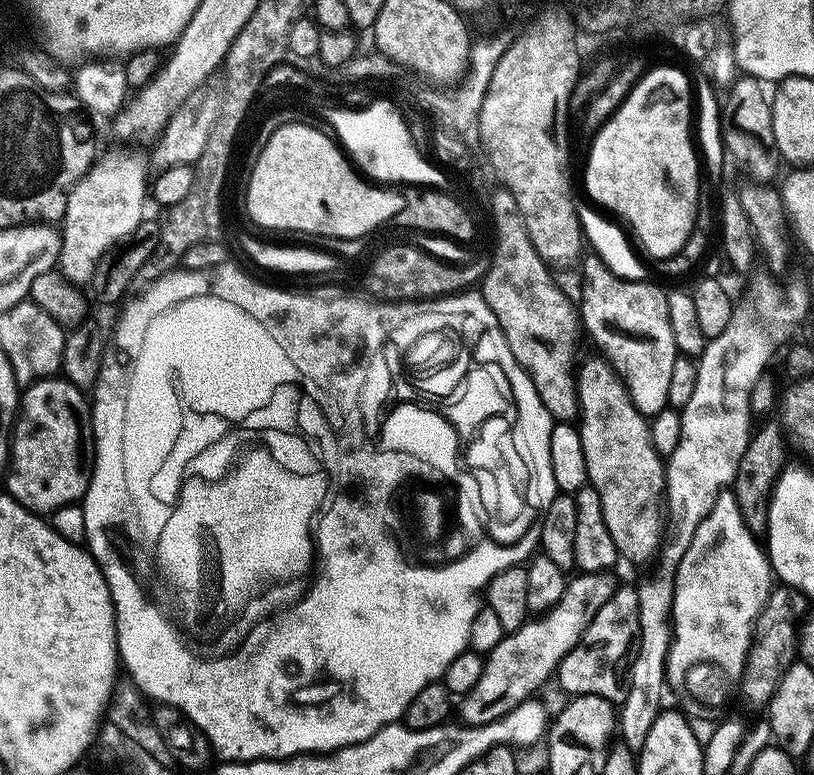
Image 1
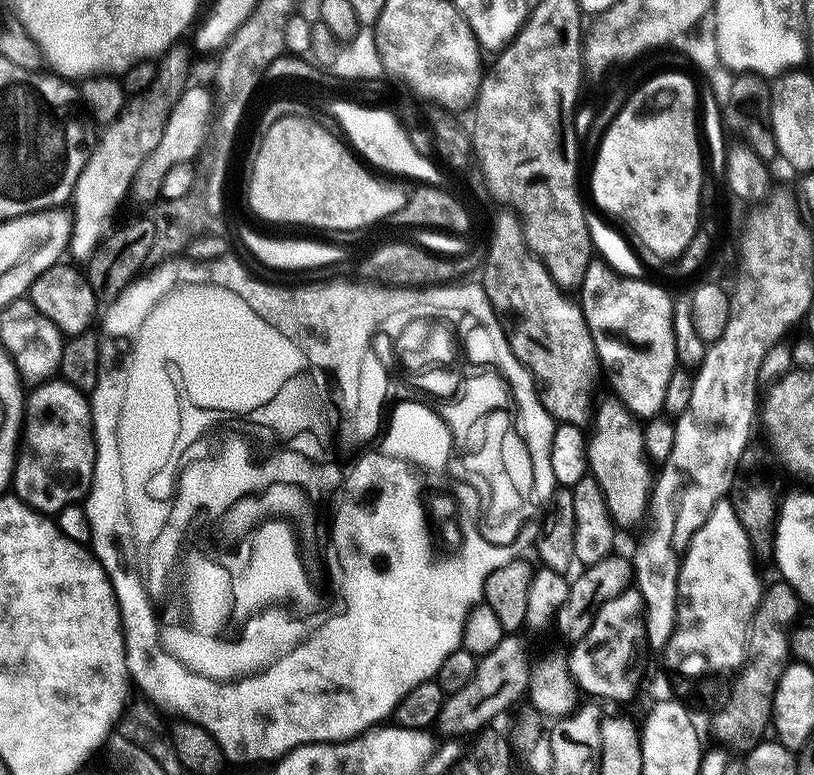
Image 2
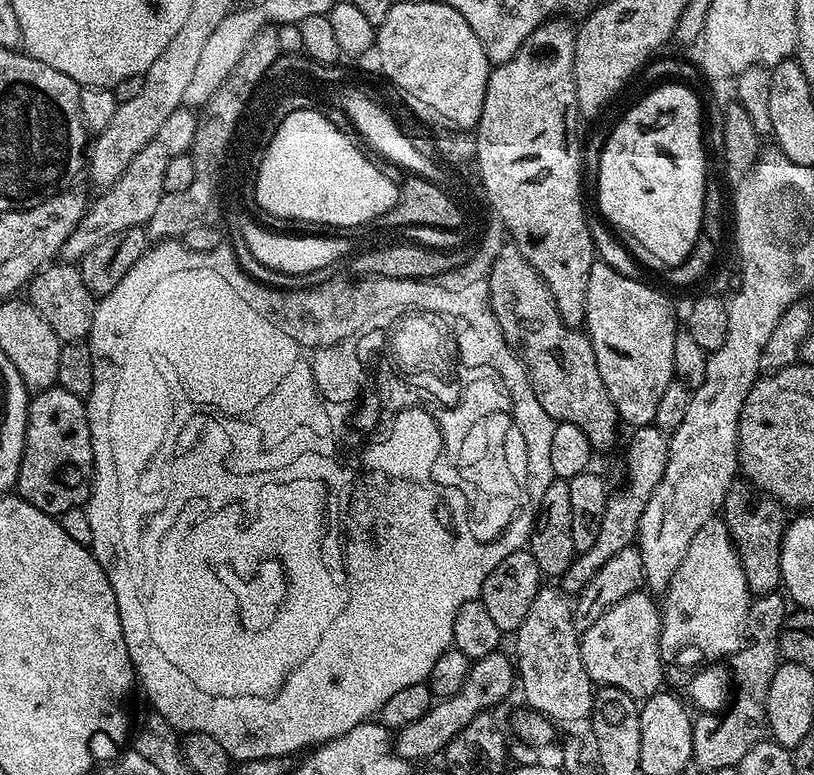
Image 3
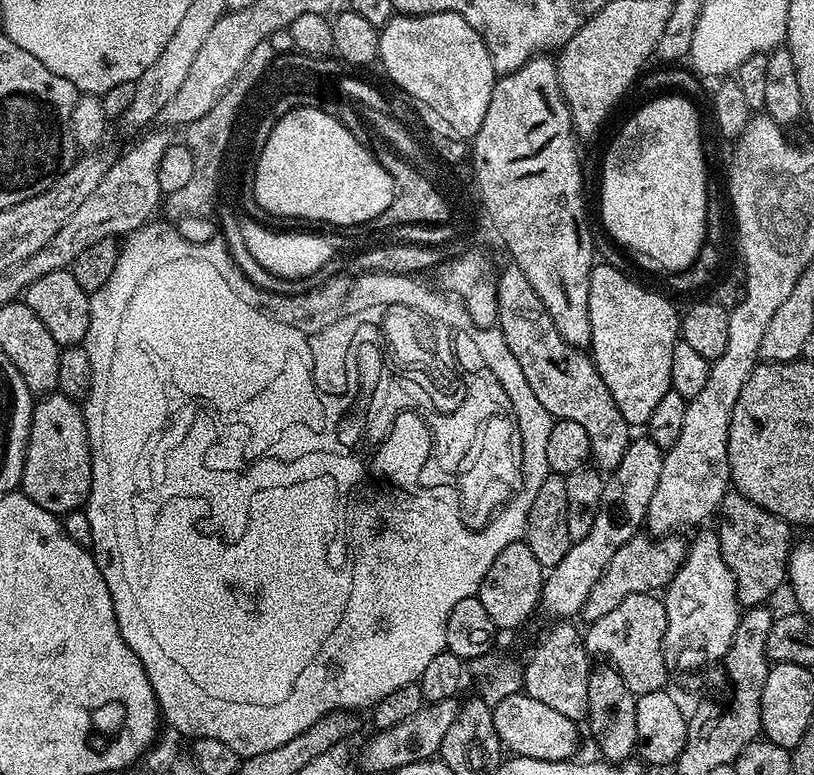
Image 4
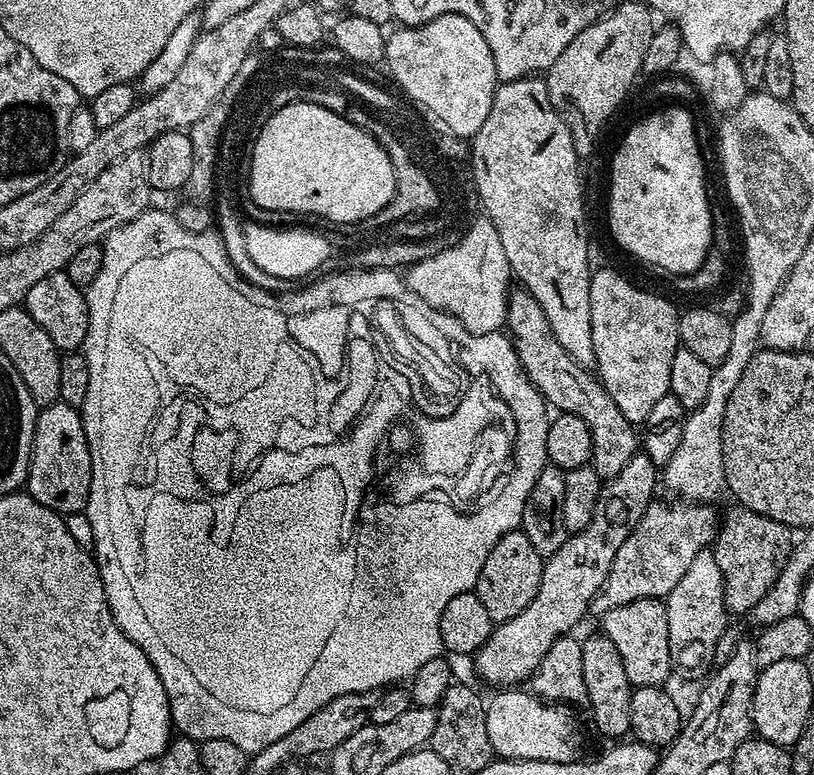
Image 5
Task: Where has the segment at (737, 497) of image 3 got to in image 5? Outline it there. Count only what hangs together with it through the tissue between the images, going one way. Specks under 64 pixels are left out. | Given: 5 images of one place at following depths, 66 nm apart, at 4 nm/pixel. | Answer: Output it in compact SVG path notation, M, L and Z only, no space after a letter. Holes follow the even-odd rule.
M736 506L733 509L728 521L725 524L723 521L719 527L710 551L714 554L714 562L718 562L718 570L722 570L726 610L733 617L744 618L750 610L754 610L754 606L758 606L758 601L765 596L766 590L778 582L778 574L782 574L782 566L786 566L794 547L794 532L782 522L774 522L774 518L766 518L749 508Z

